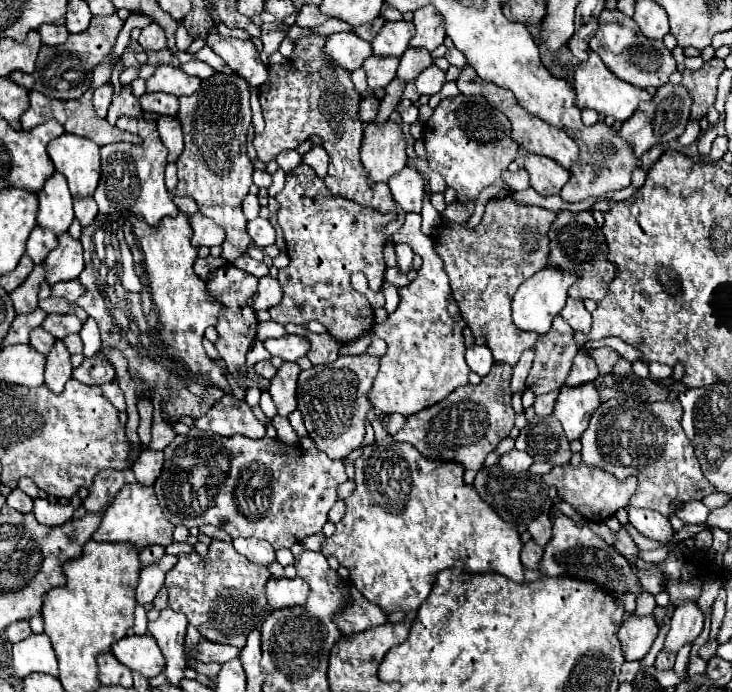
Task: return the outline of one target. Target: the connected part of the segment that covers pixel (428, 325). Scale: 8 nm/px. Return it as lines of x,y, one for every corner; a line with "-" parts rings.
407,212
404,225
394,233
393,243
408,243
412,250
422,258
418,277
404,289
400,289
400,303
384,323
378,325
378,337
386,341
388,351
380,361
380,373
374,379
374,387
368,397
378,411
400,413
410,417
426,407
436,405
454,389
468,385
468,365
464,361
464,341
462,317
452,319
446,311
450,299
450,285
434,249
434,241
426,237
421,228
421,215

